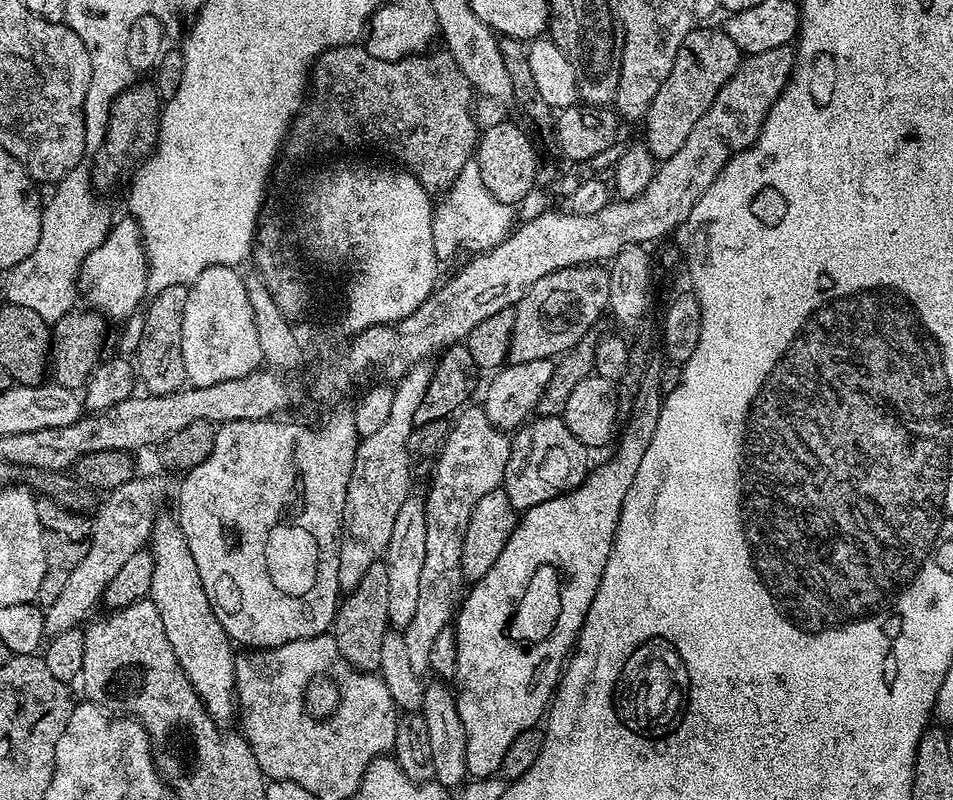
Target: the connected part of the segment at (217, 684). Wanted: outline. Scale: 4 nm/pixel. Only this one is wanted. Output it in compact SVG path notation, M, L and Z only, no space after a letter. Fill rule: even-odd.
M157 515L152 527L150 551L154 558L154 576L150 578L150 599L162 618L162 630L186 674L213 720L225 722L237 711L236 656L233 641L229 640L222 622L206 598L198 566L186 546L179 523Z

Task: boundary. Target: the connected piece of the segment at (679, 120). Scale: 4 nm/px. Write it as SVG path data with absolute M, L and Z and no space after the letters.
M694 26L690 34L682 38L682 46L678 46L674 66L670 66L666 82L658 86L658 94L654 94L654 102L650 102L648 115L642 121L643 143L656 162L670 158L670 154L678 154L678 149L682 147L682 142L686 142L690 130L694 130L698 118L702 118L702 114L710 110L718 90L726 86L742 59L742 51L725 31L719 27L700 27Z

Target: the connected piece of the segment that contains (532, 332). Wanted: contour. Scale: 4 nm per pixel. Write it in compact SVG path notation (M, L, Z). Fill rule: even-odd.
M581 264L575 268L563 268L557 272L546 274L546 278L538 278L538 282L534 282L534 286L530 286L528 293L514 305L516 317L510 338L507 363L555 361L575 347L581 339L587 337L592 332L590 331L592 324L598 323L600 315L605 315L608 308L608 274L607 267Z

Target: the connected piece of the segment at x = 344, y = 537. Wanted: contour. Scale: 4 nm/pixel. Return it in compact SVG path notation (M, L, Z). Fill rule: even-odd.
M428 362L415 364L402 379L394 384L394 403L390 414L375 434L363 437L357 443L354 466L350 470L350 482L346 486L346 498L340 511L340 549L338 550L338 586L347 594L362 582L366 570L376 564L389 545L390 534L398 510L410 495L413 461L408 455L408 443L412 429L416 427L414 413L430 384L433 365Z

